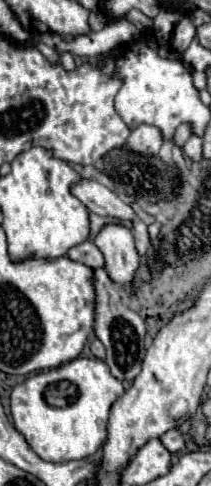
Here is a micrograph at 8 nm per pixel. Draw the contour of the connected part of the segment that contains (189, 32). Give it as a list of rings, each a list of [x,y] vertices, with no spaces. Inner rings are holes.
[[[181,18],[173,30],[173,48],[179,52],[185,52],[193,38],[195,38],[195,26],[191,24],[189,18]]]

